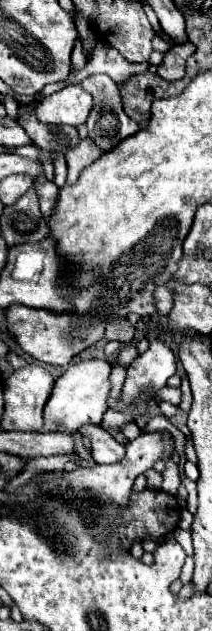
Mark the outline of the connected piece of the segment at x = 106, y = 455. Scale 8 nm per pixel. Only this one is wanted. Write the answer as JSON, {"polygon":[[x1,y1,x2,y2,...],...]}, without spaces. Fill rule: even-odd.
{"polygon":[[85,426,81,434,89,436,93,442,93,458,97,464,115,464,125,458,125,446,119,444,101,426]]}

